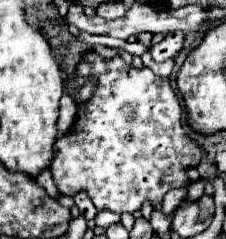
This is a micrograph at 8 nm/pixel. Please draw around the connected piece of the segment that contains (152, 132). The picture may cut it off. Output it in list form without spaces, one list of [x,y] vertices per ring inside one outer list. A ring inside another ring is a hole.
[[[87,50],[81,54],[81,62],[77,64],[71,80],[65,84],[65,90],[77,102],[77,118],[69,132],[55,142],[51,174],[61,194],[75,196],[77,192],[87,192],[97,210],[133,214],[135,210],[141,210],[145,200],[149,200],[155,210],[161,210],[163,196],[169,190],[189,186],[191,180],[187,178],[185,170],[199,164],[203,150],[193,140],[189,140],[181,126],[181,104],[171,88],[169,78],[155,76],[149,68],[135,68],[121,56],[105,60],[97,52]],[[87,78],[91,78],[97,88],[91,98],[79,100],[79,86],[85,86]]]

